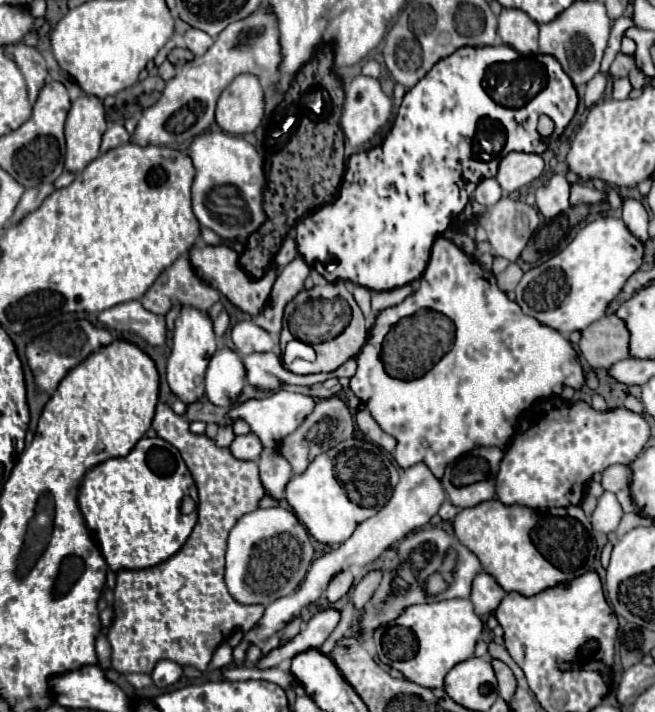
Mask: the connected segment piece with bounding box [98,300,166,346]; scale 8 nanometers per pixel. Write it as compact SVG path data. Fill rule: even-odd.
M122 302L114 308L108 308L98 314L98 322L116 332L132 332L140 336L144 342L158 346L166 340L164 316L156 316L142 308L140 302Z

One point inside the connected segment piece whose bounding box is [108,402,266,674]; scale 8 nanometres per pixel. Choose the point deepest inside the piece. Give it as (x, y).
(180, 610)

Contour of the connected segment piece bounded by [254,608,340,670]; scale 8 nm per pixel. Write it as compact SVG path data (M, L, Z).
M324 610L324 612L318 612L316 616L312 616L304 630L298 632L292 640L288 640L286 644L270 650L268 654L264 654L254 668L258 670L268 670L268 668L274 668L278 664L282 664L284 660L292 660L298 652L306 652L306 648L318 648L330 634L332 630L336 628L340 620L340 614L336 610Z

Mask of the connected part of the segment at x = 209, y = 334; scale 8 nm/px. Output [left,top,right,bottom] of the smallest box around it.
[166,306,218,404]

